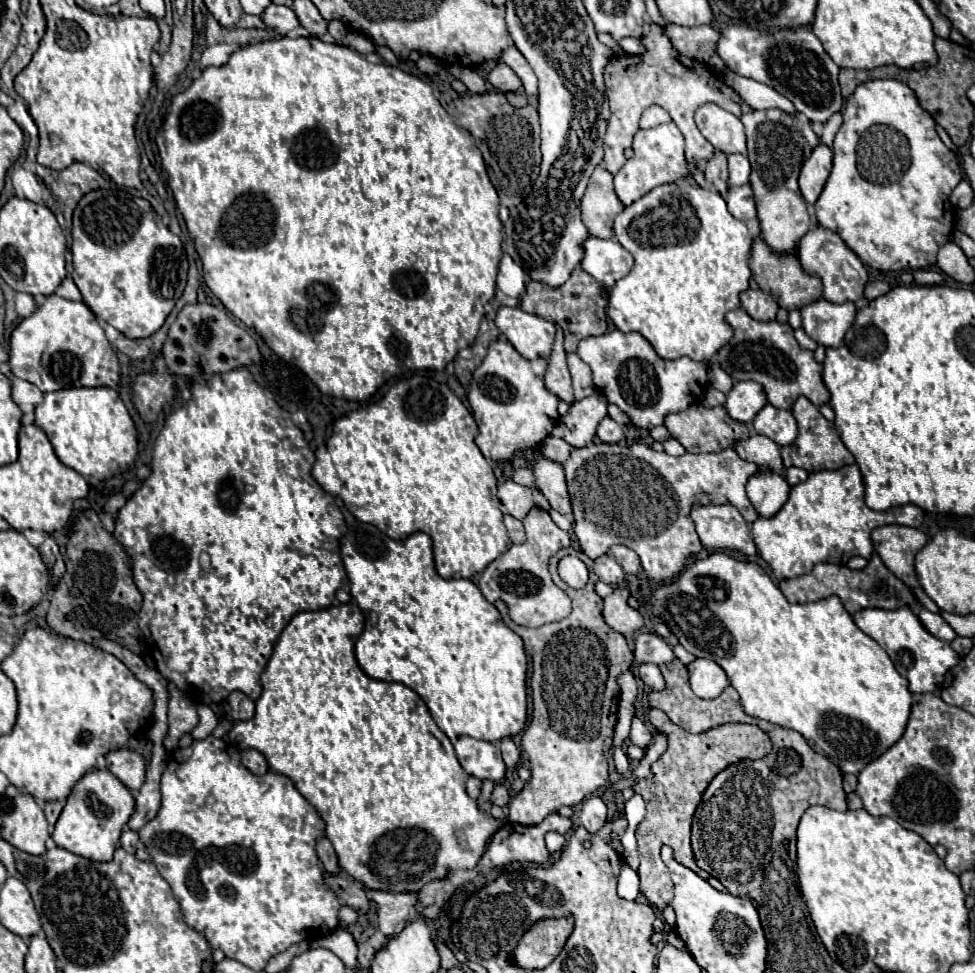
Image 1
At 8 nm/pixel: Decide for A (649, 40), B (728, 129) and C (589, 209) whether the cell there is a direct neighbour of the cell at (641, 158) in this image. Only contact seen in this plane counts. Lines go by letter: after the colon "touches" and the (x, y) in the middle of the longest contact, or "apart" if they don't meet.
A: touches (684, 141)
B: apart
C: touches (615, 191)

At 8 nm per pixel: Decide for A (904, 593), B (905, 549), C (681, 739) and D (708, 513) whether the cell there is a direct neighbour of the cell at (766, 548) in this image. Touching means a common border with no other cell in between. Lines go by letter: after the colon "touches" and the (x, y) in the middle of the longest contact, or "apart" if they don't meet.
A: touches (812, 570)
B: touches (889, 524)
C: apart
D: touches (753, 540)

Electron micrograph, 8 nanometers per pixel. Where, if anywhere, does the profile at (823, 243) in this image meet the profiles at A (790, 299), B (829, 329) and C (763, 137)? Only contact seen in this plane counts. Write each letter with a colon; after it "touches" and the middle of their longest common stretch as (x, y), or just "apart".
A: touches (810, 274)
B: touches (836, 302)
C: touches (801, 237)

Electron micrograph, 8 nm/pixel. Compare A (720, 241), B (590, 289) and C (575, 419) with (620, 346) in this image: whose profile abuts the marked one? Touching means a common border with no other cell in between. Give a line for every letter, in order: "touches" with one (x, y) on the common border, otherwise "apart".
A: touches (655, 350)
B: touches (591, 336)
C: touches (604, 395)

